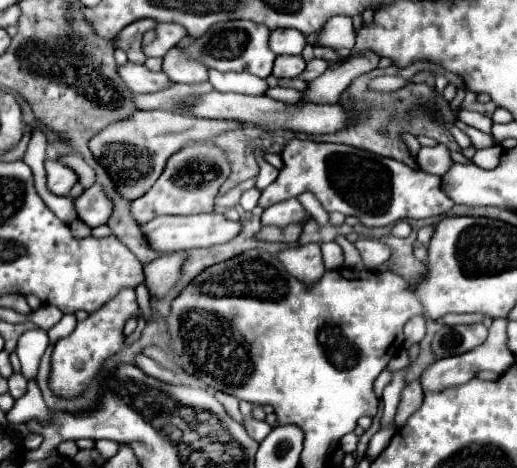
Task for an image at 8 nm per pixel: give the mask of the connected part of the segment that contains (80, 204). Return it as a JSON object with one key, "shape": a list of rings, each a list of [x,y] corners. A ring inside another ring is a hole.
{"shape":[[[93,184],[79,198],[73,198],[73,206],[75,206],[77,218],[85,222],[89,228],[107,224],[111,214],[111,202],[107,200],[107,196],[103,196],[103,190],[99,188],[99,184]]]}

